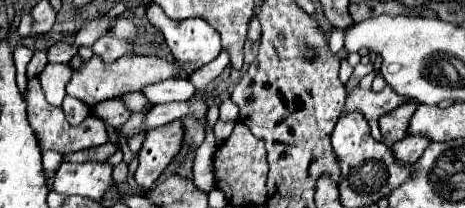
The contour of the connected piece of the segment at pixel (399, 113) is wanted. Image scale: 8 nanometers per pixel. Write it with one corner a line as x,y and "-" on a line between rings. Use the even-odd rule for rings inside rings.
410,99
406,103
402,103
400,107
396,107
394,111
382,115
378,121
380,121
380,131
382,131
382,137
388,145
396,143
398,139
404,139
408,135
408,125
410,125
410,119
414,115
414,111
418,109
418,101

